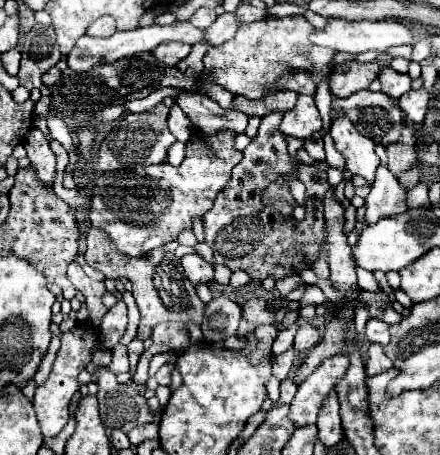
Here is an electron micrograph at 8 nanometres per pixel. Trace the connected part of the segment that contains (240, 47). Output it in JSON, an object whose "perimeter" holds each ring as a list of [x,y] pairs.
{"perimeter":[[[267,16],[263,20],[243,24],[233,40],[209,48],[205,54],[205,74],[213,74],[215,82],[221,84],[235,96],[245,96],[251,100],[263,100],[269,94],[279,92],[277,82],[291,72],[307,70],[315,86],[329,78],[332,72],[330,62],[336,52],[327,47],[315,46],[309,42],[309,36],[315,28],[303,16],[289,18],[273,18]]]}

